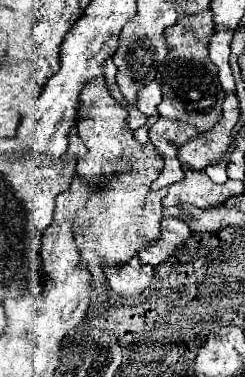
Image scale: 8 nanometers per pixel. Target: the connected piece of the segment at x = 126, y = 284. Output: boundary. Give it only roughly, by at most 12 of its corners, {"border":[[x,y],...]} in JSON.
{"border":[[135,256],[122,266],[106,266],[107,281],[132,298],[152,288],[156,266],[140,266]]}

